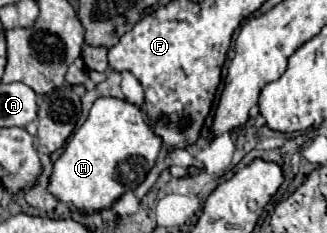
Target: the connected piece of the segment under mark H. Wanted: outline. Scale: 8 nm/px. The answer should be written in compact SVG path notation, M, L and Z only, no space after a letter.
M99 98L93 104L85 124L71 134L63 154L55 160L47 192L65 204L71 204L81 214L95 214L109 210L123 194L135 190L147 178L149 170L155 166L159 152L161 152L161 140L151 132L143 112L137 106L117 98Z

